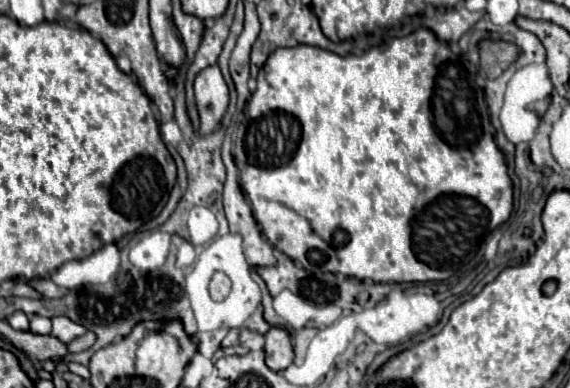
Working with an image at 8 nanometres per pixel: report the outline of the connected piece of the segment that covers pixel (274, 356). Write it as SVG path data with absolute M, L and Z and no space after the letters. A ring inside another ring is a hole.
M271 327L265 335L265 363L273 371L283 371L293 363L291 335L283 327Z

